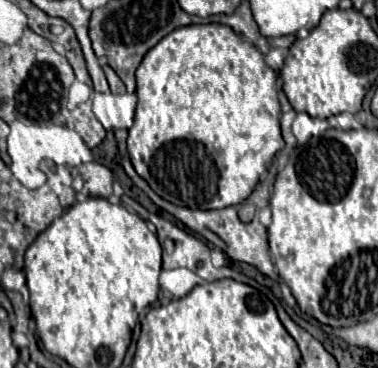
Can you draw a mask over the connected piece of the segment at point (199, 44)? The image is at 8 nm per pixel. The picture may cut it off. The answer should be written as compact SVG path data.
M191 24L191 26L173 30L157 46L153 46L145 54L135 76L137 76L137 110L135 110L135 124L129 130L127 148L129 148L131 164L137 170L137 174L151 186L155 194L159 194L163 200L177 206L187 206L193 210L209 210L209 208L227 208L227 206L245 202L253 192L255 184L259 182L259 176L271 164L273 156L285 146L285 142L281 144L283 138L279 128L281 106L277 98L277 74L265 64L263 54L251 42L243 40L239 34L233 32L233 28L225 24Z

